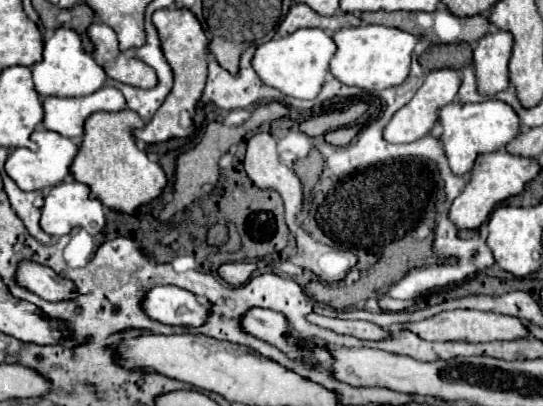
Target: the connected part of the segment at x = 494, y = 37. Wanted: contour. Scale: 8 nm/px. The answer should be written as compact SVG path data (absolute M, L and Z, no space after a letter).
M494 30L478 42L474 50L474 68L480 94L494 96L510 86L508 62L512 56L512 46L514 38L504 30Z

